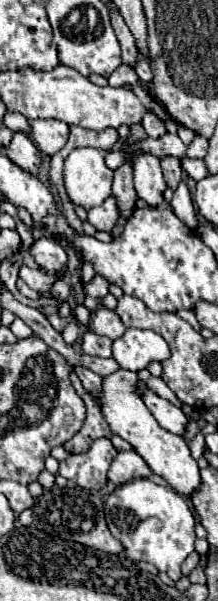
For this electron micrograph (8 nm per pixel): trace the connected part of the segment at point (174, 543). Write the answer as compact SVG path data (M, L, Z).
M137 479L115 489L105 501L105 519L113 537L123 545L123 553L131 561L153 563L173 581L181 577L181 563L195 549L195 519L187 501L171 487L157 485L149 479Z

